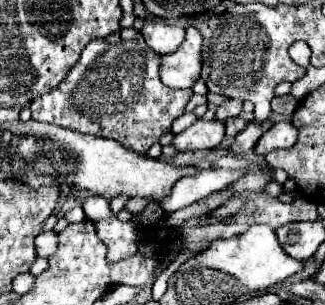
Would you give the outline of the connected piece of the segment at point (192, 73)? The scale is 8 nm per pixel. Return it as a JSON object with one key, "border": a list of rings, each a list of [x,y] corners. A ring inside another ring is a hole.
{"border":[[[195,26],[187,28],[187,38],[173,54],[163,56],[161,80],[169,88],[191,88],[201,76],[203,36]]]}

